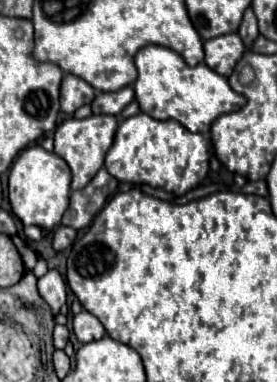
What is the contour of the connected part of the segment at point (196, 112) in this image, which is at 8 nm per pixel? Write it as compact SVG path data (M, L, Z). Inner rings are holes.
M159 45L143 47L135 55L135 67L139 71L139 77L133 89L141 111L155 119L175 119L193 133L209 135L211 123L219 115L239 111L247 103L243 95L235 93L229 87L227 77L215 73L205 63L189 67L179 53L167 47Z

